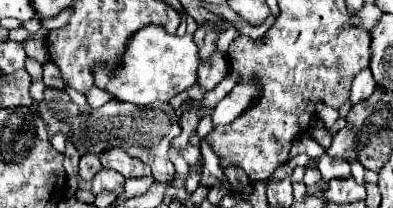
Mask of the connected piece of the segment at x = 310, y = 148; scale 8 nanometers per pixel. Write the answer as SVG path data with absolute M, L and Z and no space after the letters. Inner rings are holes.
M298 137L297 141L293 140L287 162L290 161L294 156L301 153L306 153L310 158L316 159L325 153L325 149L313 138Z

